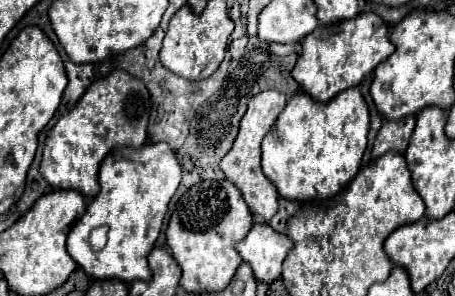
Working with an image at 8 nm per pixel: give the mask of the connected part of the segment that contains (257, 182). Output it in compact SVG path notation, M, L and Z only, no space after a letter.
M263 91L259 95L255 95L249 101L249 109L241 119L241 127L239 127L239 135L233 143L233 149L221 159L221 171L225 173L227 181L231 181L233 185L239 187L241 197L245 199L249 211L253 215L259 215L263 221L269 221L277 209L279 209L279 193L273 187L273 183L263 175L261 171L261 141L267 135L267 131L273 127L273 123L277 121L279 113L285 107L285 95L279 91Z

